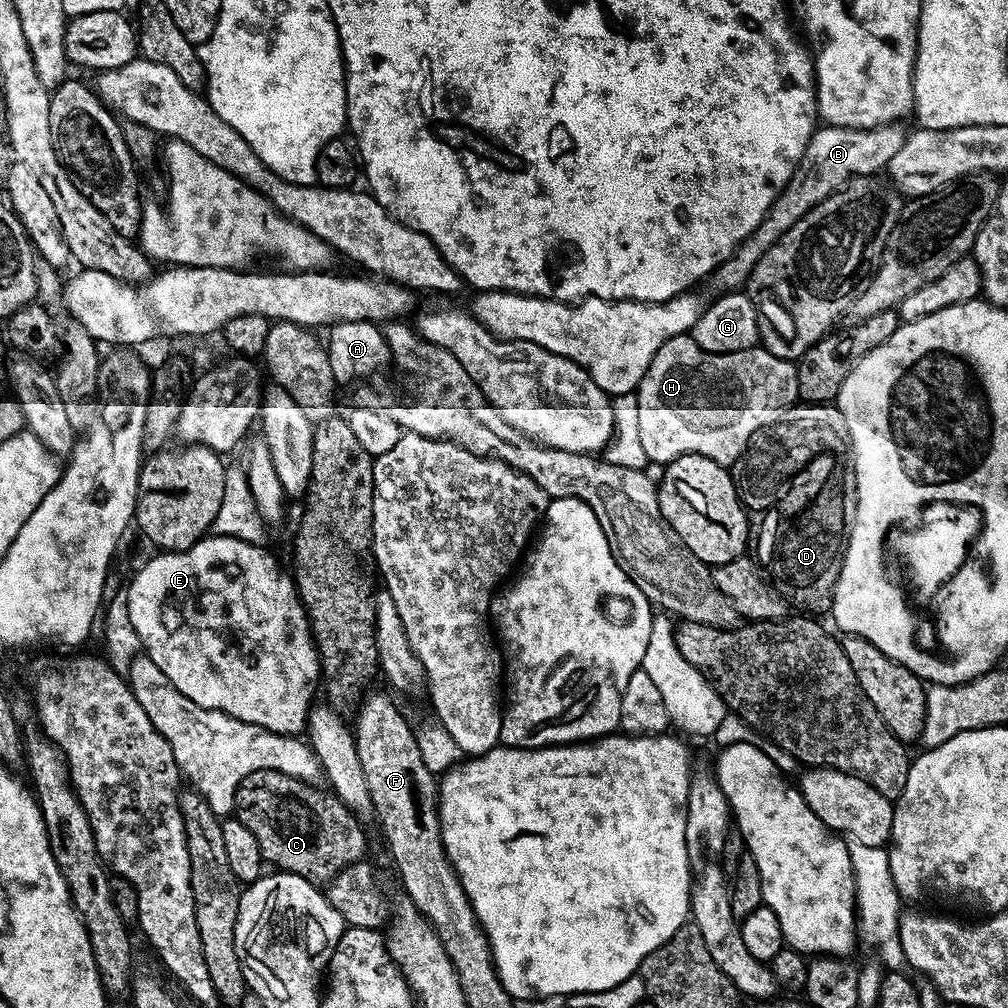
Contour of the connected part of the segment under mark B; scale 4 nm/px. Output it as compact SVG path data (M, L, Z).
M903 123L883 124L877 128L833 128L831 126L817 127L812 133L810 142L790 178L790 182L782 190L768 217L754 229L739 248L733 252L729 260L725 260L710 277L713 293L720 294L725 290L740 290L753 279L758 262L762 262L762 254L794 226L814 206L818 206L828 196L840 191L848 181L858 176L876 176L888 167L890 158L902 150L906 137Z

